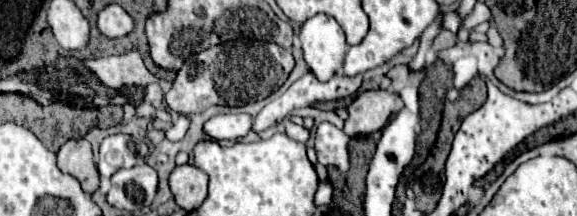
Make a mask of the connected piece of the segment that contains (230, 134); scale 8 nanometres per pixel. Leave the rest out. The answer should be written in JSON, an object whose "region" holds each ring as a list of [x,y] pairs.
{"region":[[[215,115],[205,125],[203,131],[215,141],[237,141],[245,137],[251,129],[249,115]]]}

